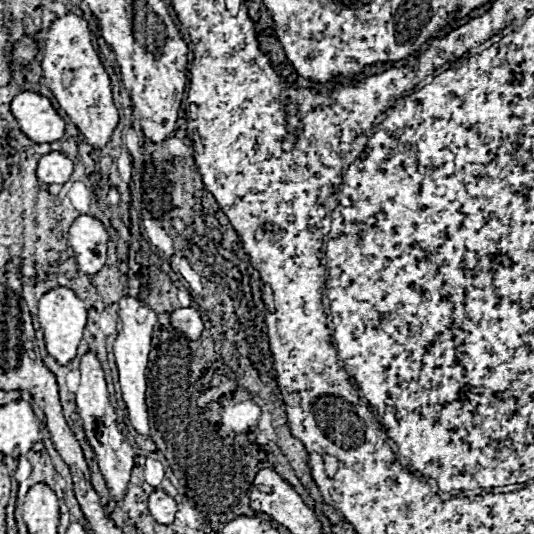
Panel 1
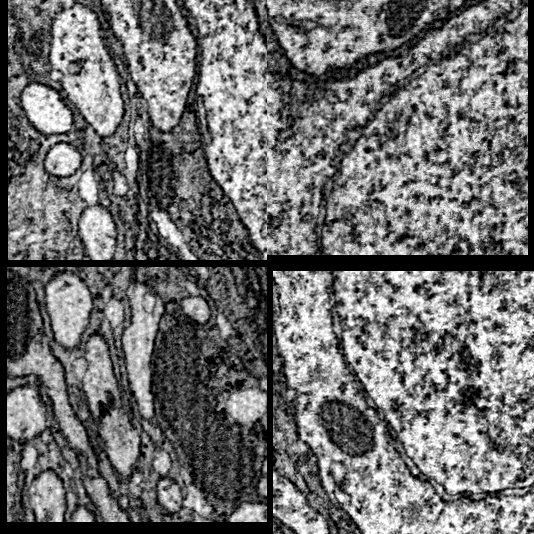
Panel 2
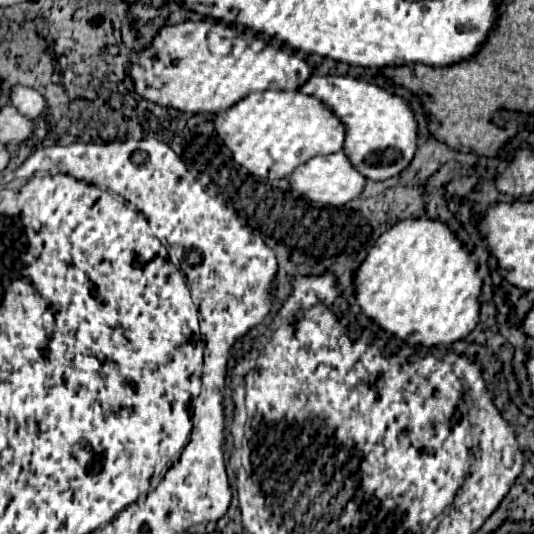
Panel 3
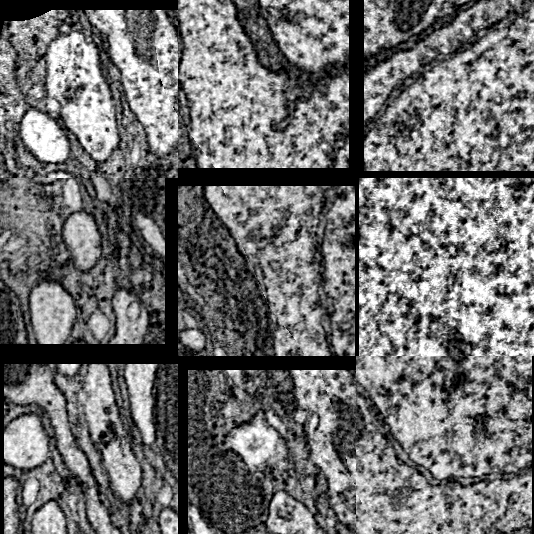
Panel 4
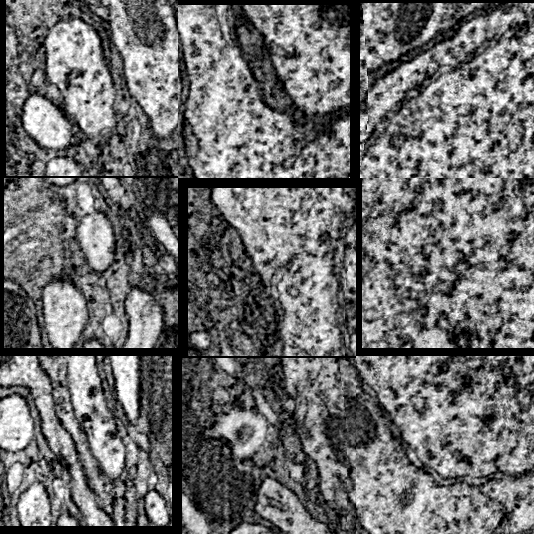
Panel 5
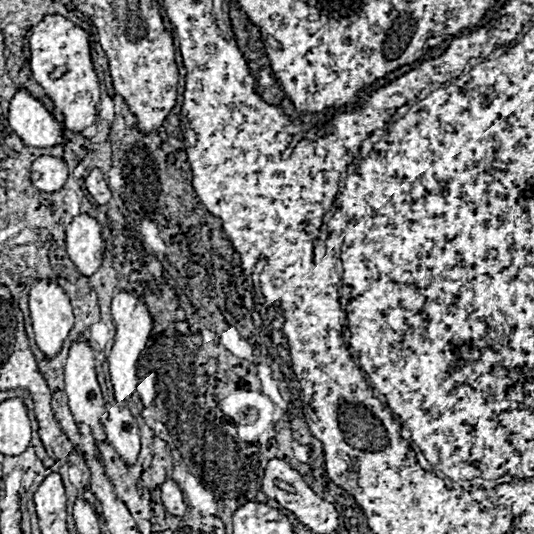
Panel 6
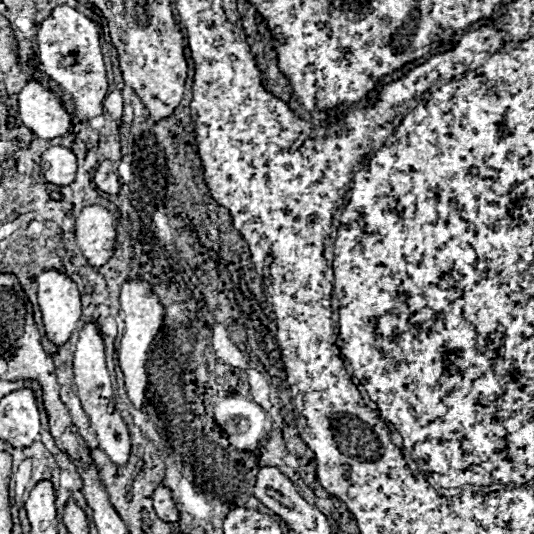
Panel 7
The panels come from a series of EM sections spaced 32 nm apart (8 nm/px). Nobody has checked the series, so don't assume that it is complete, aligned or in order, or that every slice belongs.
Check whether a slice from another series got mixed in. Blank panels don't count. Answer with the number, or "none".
3

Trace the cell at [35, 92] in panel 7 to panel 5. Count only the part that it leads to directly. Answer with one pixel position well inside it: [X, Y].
[45, 122]

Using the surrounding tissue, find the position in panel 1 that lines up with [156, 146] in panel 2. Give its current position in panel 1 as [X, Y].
[148, 154]

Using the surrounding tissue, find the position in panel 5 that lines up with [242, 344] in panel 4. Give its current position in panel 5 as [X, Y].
[249, 345]

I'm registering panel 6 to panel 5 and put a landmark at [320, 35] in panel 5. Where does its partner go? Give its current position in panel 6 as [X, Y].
[317, 26]

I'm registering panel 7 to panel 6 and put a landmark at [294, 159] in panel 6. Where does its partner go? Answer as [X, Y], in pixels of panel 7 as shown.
[303, 152]

